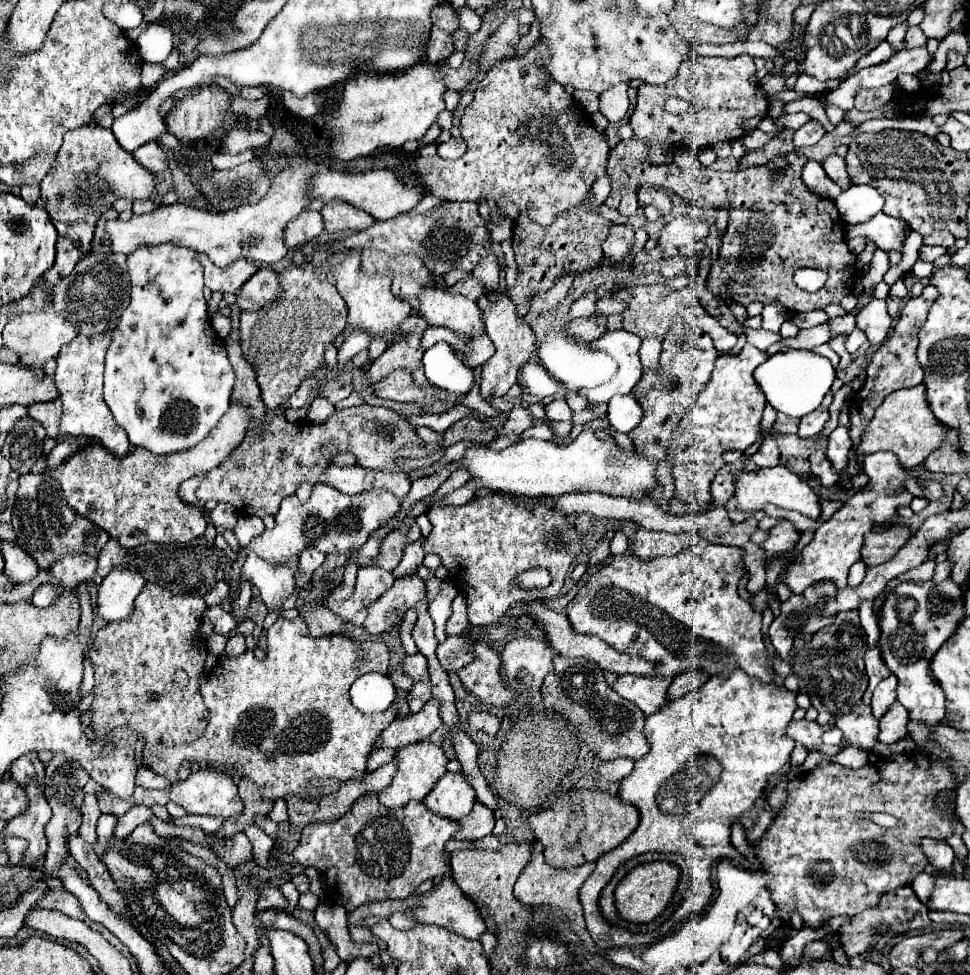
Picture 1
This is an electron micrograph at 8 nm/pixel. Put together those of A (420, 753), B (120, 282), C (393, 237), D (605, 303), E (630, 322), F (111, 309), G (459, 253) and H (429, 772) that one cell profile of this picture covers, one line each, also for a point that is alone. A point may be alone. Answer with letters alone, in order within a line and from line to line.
A H
B F
C G
D
E

